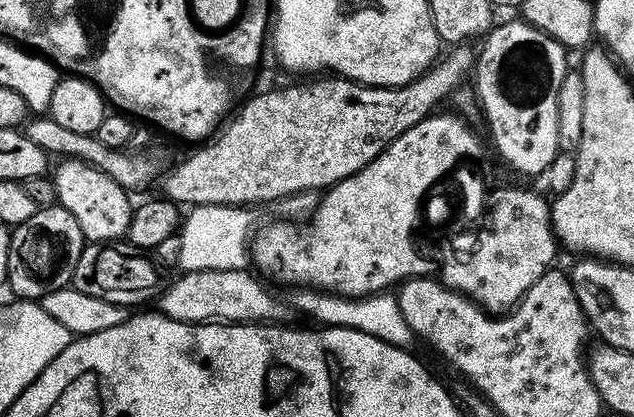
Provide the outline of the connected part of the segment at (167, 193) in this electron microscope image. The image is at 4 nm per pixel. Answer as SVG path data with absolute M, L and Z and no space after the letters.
M455 46L448 52L451 53L447 57L444 55L436 59L428 71L415 80L410 80L408 84L402 84L400 88L374 88L346 78L315 78L312 79L315 80L312 84L291 84L288 88L275 88L272 92L256 91L230 117L229 123L214 139L196 147L199 149L192 156L185 157L171 173L168 171L162 177L162 195L180 206L252 206L251 204L267 204L270 200L283 202L288 196L315 194L319 192L318 188L326 190L373 162L377 154L381 154L394 140L401 138L405 130L417 126L417 122L432 115L440 107L439 102L446 96L448 99L466 81L463 79L472 75L477 59L474 47Z

